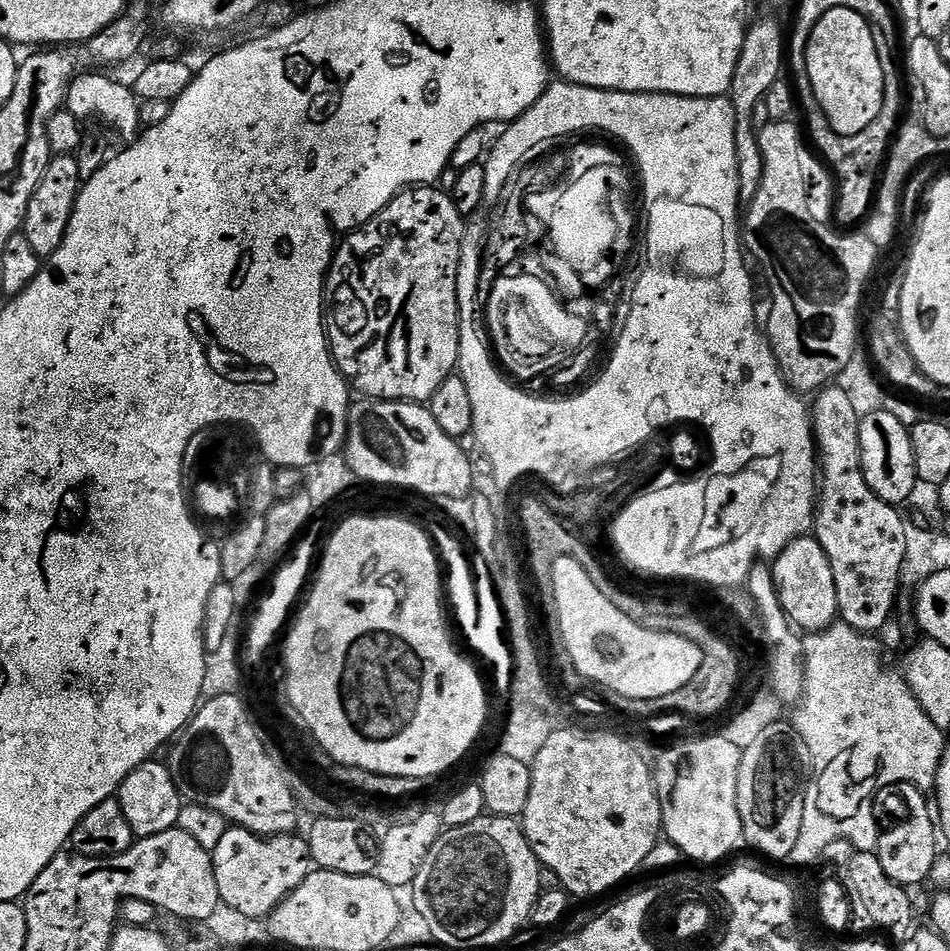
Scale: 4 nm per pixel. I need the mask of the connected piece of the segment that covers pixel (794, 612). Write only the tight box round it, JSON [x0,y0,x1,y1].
[771,535,840,634]

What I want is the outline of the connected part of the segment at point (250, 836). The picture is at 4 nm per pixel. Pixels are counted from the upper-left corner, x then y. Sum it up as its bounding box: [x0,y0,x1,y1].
[211,827,313,919]

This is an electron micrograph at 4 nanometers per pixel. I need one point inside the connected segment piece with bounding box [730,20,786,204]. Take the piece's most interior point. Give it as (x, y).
(764, 50)

